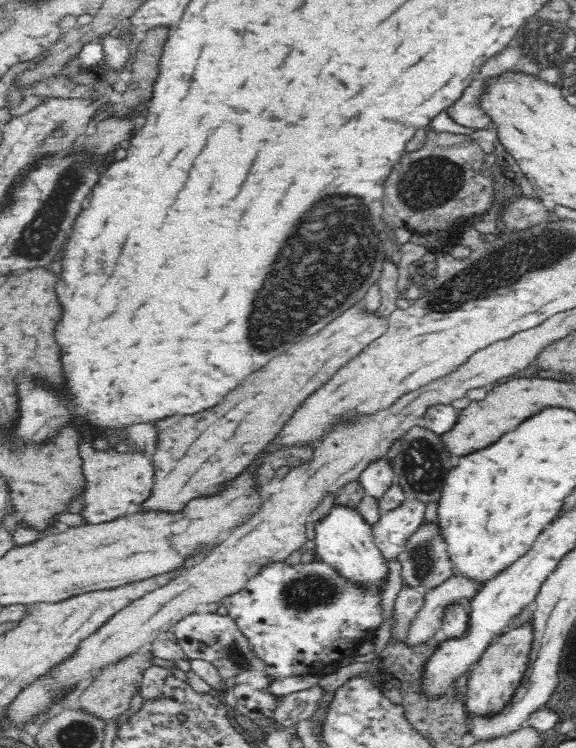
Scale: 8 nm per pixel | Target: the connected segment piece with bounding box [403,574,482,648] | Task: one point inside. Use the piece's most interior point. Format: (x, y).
(426, 626)

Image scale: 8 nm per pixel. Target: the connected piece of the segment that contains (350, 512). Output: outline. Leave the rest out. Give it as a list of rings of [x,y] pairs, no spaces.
[[[334,507],[314,524],[311,531],[318,560],[325,562],[341,578],[362,590],[377,590],[377,594],[383,592],[382,588],[386,586],[389,578],[389,562],[376,546],[371,526],[366,524],[360,513],[348,507]]]

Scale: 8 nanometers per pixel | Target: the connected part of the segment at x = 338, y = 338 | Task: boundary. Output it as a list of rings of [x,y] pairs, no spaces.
[[[352,304],[346,308],[336,320],[326,324],[318,334],[302,338],[298,344],[294,344],[290,350],[282,352],[274,360],[270,360],[264,368],[256,370],[240,388],[234,388],[220,404],[214,408],[208,408],[198,414],[184,414],[184,416],[166,416],[154,422],[156,426],[156,454],[154,454],[154,472],[156,472],[156,482],[152,488],[150,498],[140,504],[142,512],[168,512],[168,514],[178,514],[182,512],[190,500],[196,498],[208,498],[214,494],[220,494],[228,482],[236,480],[242,474],[250,474],[254,482],[254,490],[262,488],[268,484],[280,466],[292,466],[304,460],[312,458],[313,448],[310,444],[302,446],[282,446],[276,450],[268,450],[270,444],[282,434],[282,428],[290,422],[290,418],[296,414],[296,410],[302,406],[302,402],[320,388],[330,376],[344,366],[352,356],[356,356],[372,340],[382,336],[388,328],[388,317],[378,316],[375,312],[368,312],[360,304]]]

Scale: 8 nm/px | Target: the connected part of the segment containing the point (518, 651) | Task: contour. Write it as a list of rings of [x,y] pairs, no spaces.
[[[532,620],[521,621],[498,635],[480,662],[471,670],[467,678],[465,705],[470,713],[494,713],[501,709],[510,697],[513,690],[520,684],[525,673],[532,649],[534,625]]]

